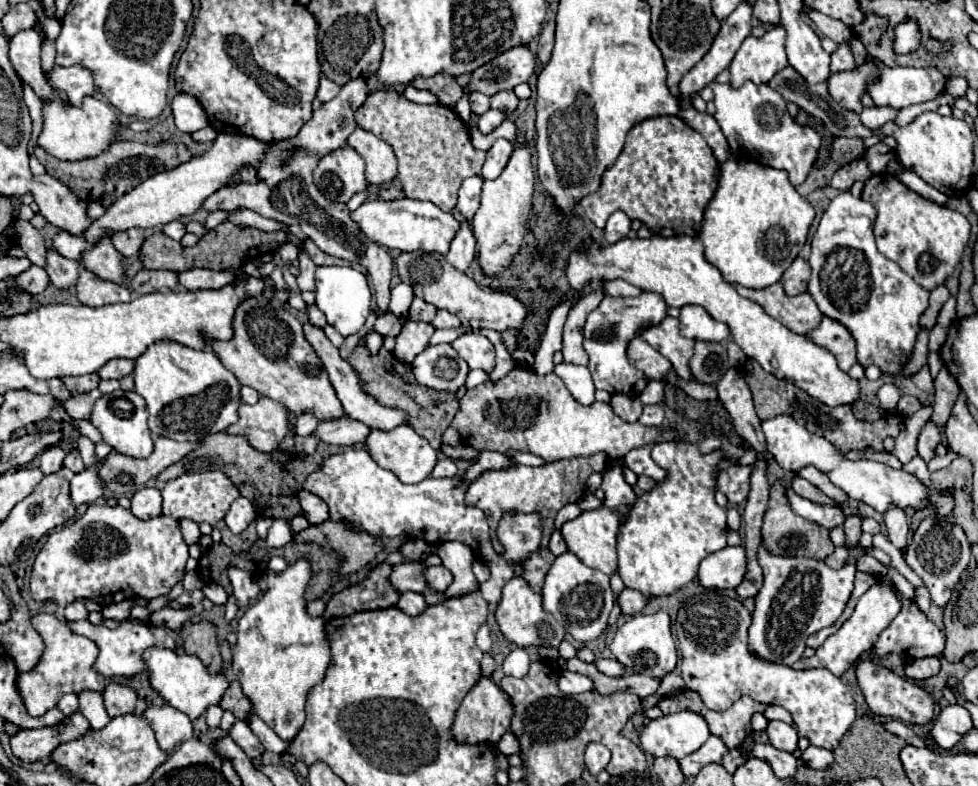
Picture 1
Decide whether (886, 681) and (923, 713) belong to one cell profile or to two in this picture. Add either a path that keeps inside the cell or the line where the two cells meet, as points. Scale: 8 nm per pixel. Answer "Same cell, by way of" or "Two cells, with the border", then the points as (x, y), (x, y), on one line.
Same cell, by way of (896, 688)

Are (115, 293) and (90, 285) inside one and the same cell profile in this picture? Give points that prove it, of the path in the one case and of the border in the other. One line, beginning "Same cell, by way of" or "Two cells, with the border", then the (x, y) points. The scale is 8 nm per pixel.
Same cell, by way of (103, 290)

